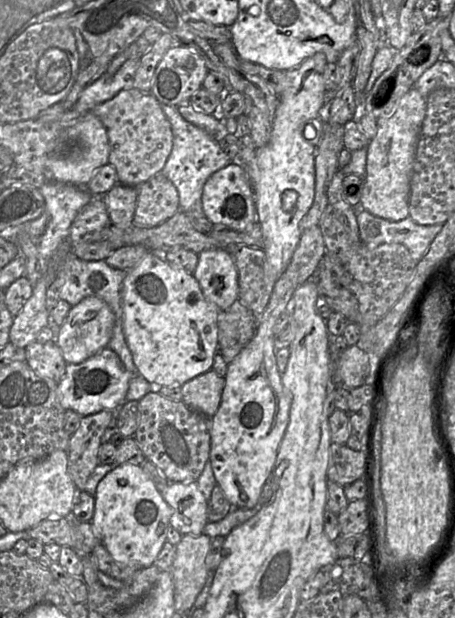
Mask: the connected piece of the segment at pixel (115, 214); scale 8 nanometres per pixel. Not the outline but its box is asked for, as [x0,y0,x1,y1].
[103,183,136,229]

